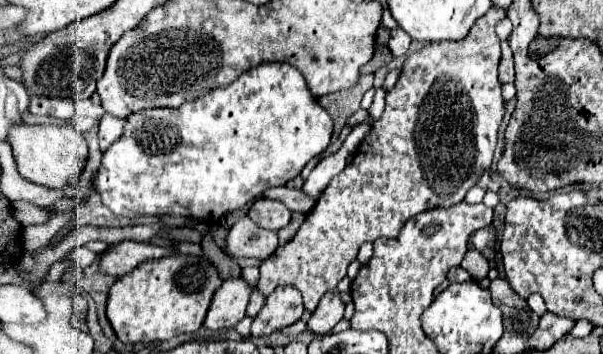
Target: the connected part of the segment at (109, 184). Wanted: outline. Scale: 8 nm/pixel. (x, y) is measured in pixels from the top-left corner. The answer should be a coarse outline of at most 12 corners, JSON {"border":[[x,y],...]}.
{"border":[[296,67],[130,115],[94,191],[214,223],[328,147]]}

